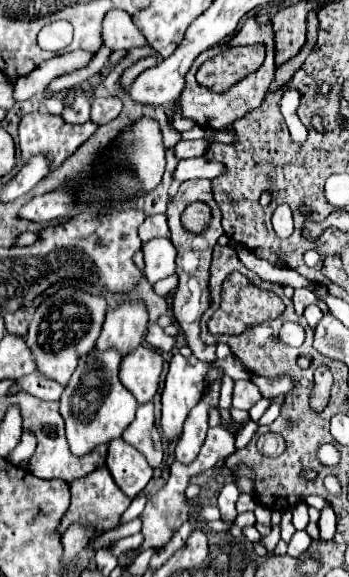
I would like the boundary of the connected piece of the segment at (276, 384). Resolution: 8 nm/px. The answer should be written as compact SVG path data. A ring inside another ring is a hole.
M253 374L251 380L257 388L259 388L261 396L263 396L263 398L269 398L269 400L275 400L275 398L279 398L279 396L285 396L285 394L293 388L291 378L287 378L287 376L266 378Z

